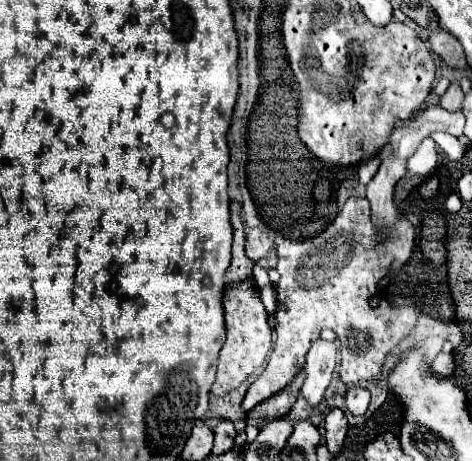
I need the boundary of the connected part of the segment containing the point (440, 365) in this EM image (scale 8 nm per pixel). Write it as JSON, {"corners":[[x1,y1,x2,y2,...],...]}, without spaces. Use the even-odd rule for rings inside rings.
{"corners":[[441,352,432,362,432,367,436,372,440,372,442,376,452,374,454,370,454,358,452,355]]}

